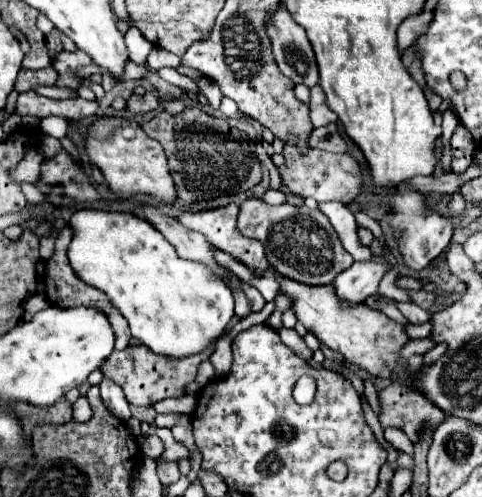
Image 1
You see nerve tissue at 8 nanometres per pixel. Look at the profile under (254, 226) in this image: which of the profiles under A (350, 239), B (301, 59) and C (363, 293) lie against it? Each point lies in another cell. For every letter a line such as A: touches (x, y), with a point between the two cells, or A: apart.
A: touches (330, 223)
B: apart
C: touches (341, 272)

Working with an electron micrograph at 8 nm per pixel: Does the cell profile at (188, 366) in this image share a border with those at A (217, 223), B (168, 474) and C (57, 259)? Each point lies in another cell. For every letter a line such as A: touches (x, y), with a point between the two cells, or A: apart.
A: apart
B: apart
C: touches (121, 350)

